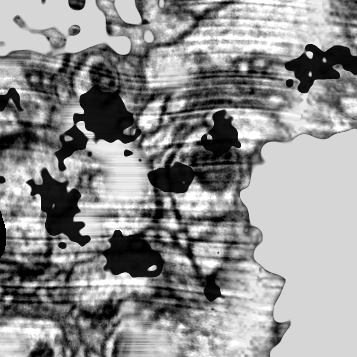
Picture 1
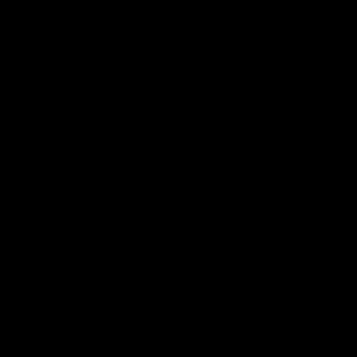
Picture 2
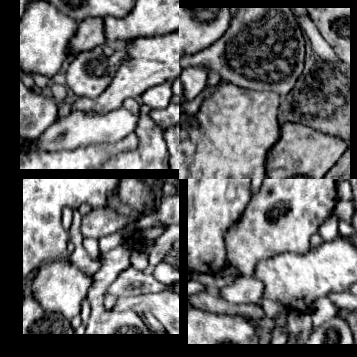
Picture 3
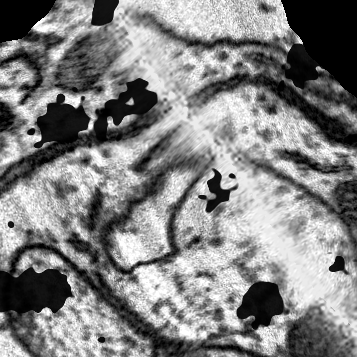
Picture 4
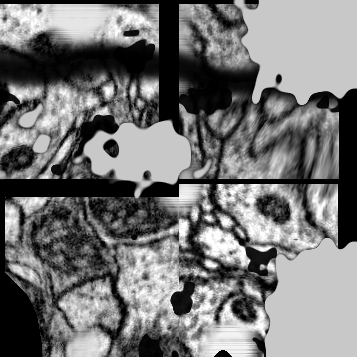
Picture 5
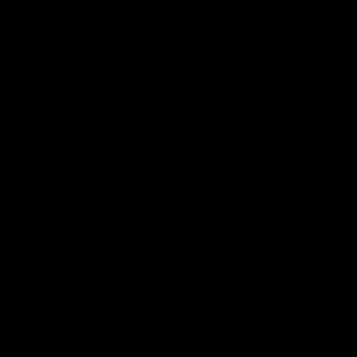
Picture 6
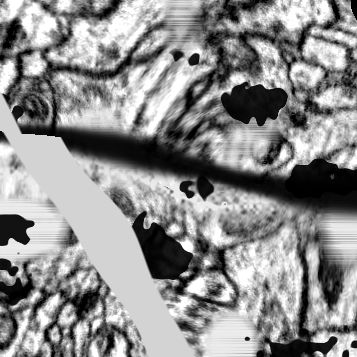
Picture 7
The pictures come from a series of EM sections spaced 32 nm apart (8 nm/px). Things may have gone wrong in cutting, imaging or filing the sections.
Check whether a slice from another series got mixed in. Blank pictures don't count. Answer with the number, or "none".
4

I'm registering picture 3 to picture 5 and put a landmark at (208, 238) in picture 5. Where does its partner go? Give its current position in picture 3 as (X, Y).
(351, 256)

